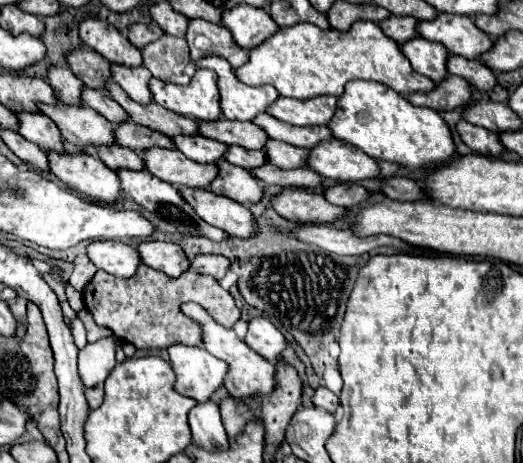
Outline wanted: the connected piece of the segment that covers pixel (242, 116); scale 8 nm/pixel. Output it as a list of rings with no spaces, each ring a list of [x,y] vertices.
[[[206,55],[196,61],[196,67],[206,67],[216,71],[218,75],[218,91],[220,91],[220,109],[226,119],[236,121],[252,121],[258,113],[264,113],[270,103],[276,101],[278,91],[272,85],[248,87],[236,79],[230,63],[224,57]]]

